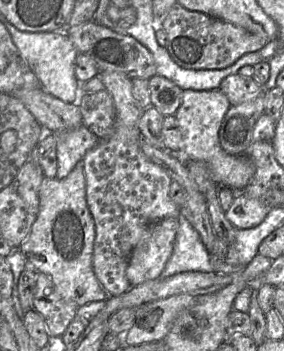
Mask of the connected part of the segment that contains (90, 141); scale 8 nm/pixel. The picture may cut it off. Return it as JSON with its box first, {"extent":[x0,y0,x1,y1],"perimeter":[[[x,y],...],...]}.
{"extent":[55,125,99,179],"perimeter":[[[85,125],[55,134],[57,139],[57,179],[64,179],[87,151],[95,147],[99,138]]]}

